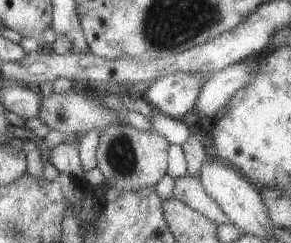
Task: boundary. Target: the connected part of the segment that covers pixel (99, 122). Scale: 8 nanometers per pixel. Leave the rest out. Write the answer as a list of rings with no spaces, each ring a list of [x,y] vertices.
[[[78,89],[77,93],[70,93],[70,95],[50,94],[48,97],[42,97],[40,103],[40,115],[38,119],[44,123],[50,130],[56,130],[60,133],[82,133],[86,134],[88,131],[104,131],[110,125],[125,125],[124,111],[112,111],[108,109],[101,101],[102,92],[97,97],[86,97],[86,95]]]

